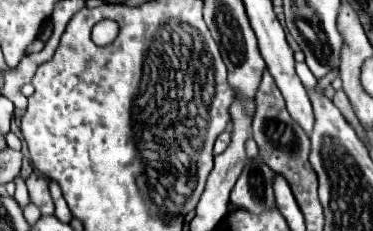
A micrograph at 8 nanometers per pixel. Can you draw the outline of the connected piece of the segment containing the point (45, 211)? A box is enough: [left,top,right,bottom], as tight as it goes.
[27,173,53,215]

